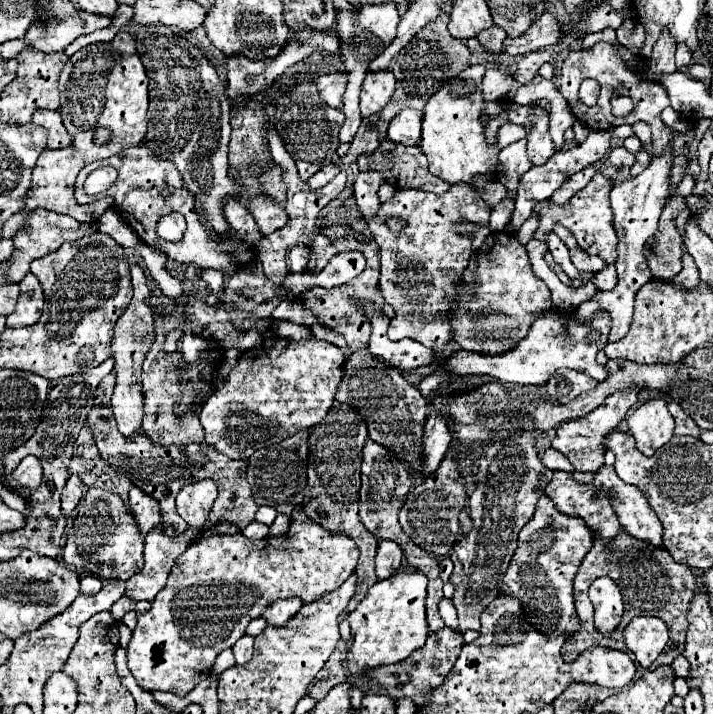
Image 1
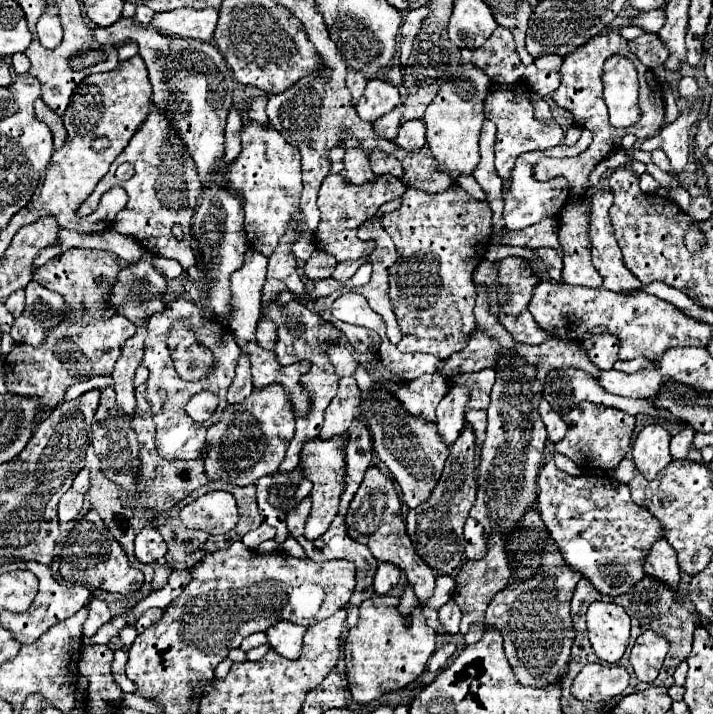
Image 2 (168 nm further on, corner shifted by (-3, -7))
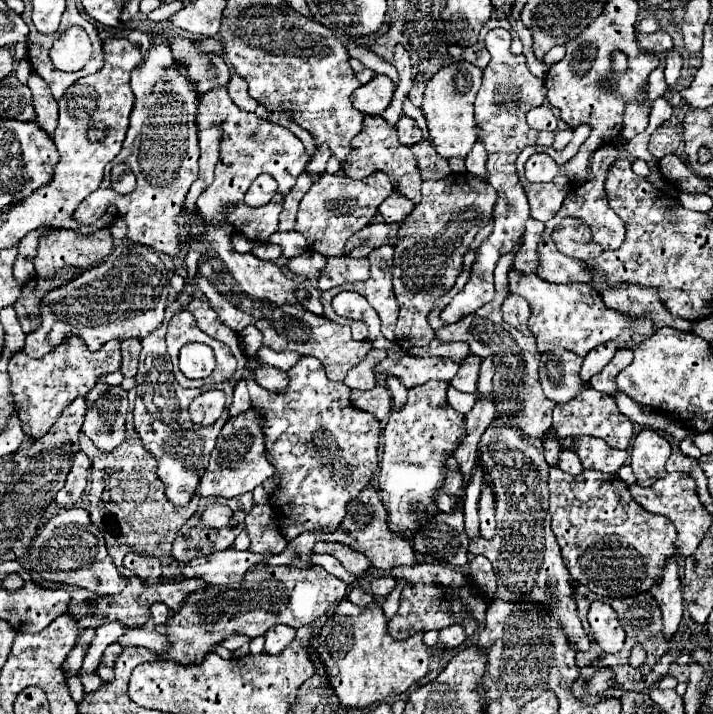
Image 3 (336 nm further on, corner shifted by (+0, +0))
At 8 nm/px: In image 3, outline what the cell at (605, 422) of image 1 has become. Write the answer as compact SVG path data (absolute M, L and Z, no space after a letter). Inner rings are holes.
M584 387L582 393L578 393L574 399L566 403L558 403L554 407L554 431L560 437L570 437L570 435L592 435L604 439L610 447L616 449L626 449L634 437L632 423L626 415L622 415L610 395L602 395L600 391L594 391L592 387Z

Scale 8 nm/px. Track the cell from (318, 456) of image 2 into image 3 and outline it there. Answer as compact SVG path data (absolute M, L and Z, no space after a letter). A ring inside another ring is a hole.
M302 357L290 371L290 385L284 395L264 391L254 383L250 371L244 369L242 377L248 383L252 409L262 417L262 433L266 457L276 469L278 485L274 485L268 503L274 509L274 519L286 541L298 537L304 531L336 531L346 517L346 505L354 501L364 487L370 485L374 473L378 471L378 441L380 441L380 421L354 407L350 401L350 389L340 381L330 381L324 373L324 365L314 357Z

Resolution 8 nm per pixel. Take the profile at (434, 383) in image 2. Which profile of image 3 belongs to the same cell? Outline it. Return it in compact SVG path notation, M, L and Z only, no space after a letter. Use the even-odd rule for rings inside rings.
M428 381L408 391L408 401L402 411L390 413L384 427L384 453L378 473L378 489L388 511L388 527L394 533L416 533L420 523L438 515L434 503L438 487L446 481L446 459L462 443L466 435L464 415L458 411L446 413L444 381Z

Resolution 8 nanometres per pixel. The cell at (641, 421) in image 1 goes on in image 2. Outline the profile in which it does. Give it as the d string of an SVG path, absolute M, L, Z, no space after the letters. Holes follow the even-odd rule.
M647 424L637 434L631 456L635 466L647 480L653 480L671 462L669 440L671 434L661 424Z

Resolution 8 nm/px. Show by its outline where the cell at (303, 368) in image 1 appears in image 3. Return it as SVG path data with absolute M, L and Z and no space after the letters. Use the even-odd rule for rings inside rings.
M246 411L234 419L230 419L218 437L218 443L210 455L210 465L200 479L198 497L238 497L248 491L254 491L260 483L274 475L274 467L270 467L264 451L264 435L258 425L260 415L256 411Z

